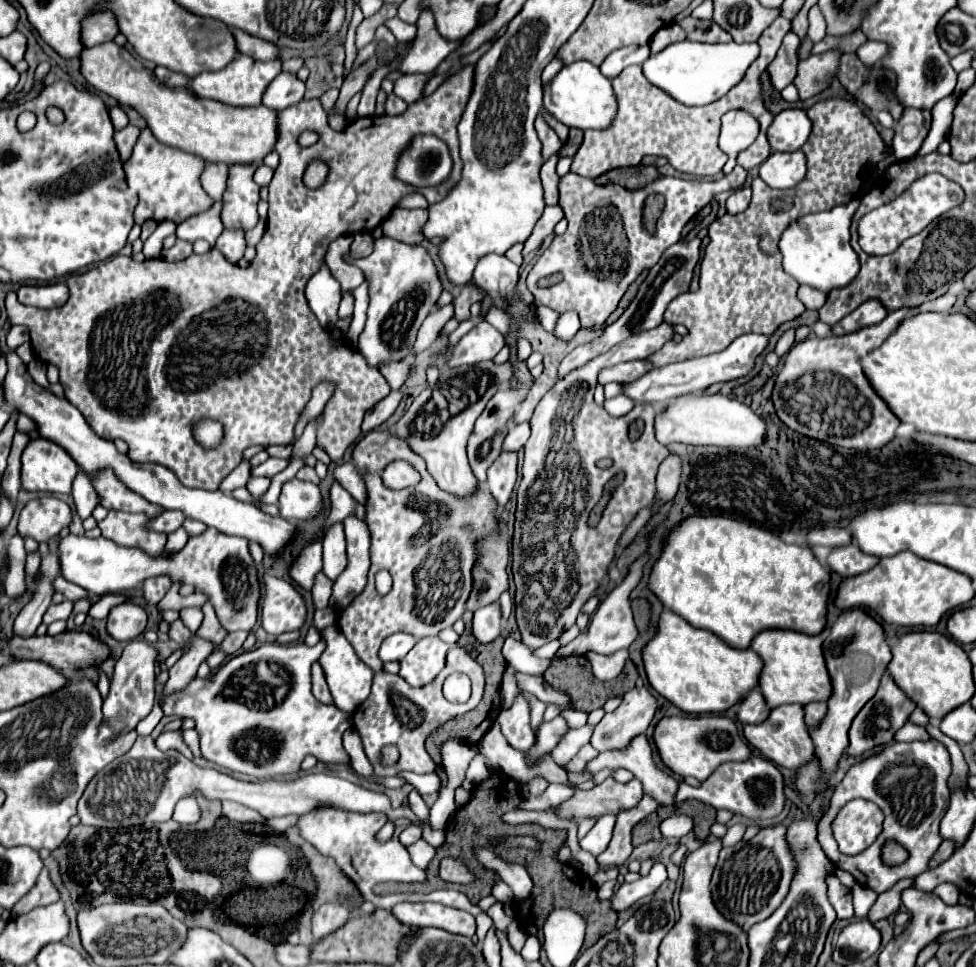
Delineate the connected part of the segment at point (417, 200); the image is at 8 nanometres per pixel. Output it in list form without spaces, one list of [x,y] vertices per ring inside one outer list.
[[[412,193],[412,195],[408,195],[408,197],[404,197],[402,201],[400,201],[400,207],[408,207],[408,209],[416,209],[416,207],[422,207],[422,209],[426,209],[430,203],[426,201],[426,197],[422,197],[420,193]]]

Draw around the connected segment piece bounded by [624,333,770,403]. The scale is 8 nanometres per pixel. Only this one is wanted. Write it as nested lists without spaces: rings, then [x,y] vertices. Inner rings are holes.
[[[760,333],[740,335],[736,341],[732,341],[732,345],[728,349],[724,349],[720,353],[712,353],[712,355],[706,355],[706,357],[688,359],[688,361],[682,361],[682,363],[672,363],[672,365],[648,371],[644,377],[628,383],[626,389],[624,389],[624,395],[628,395],[632,401],[666,403],[666,401],[672,401],[676,397],[682,397],[684,393],[702,391],[702,389],[706,389],[714,383],[740,379],[754,369],[758,355],[768,347],[768,341],[770,341],[770,337],[760,335]]]

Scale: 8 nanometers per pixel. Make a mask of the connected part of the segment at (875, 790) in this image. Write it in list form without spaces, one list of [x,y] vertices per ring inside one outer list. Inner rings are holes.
[[[936,739],[912,741],[912,743],[890,743],[880,753],[868,757],[858,765],[852,765],[846,777],[836,785],[830,801],[830,809],[818,823],[818,841],[824,853],[828,855],[828,859],[836,867],[852,873],[856,883],[874,889],[876,893],[884,893],[892,889],[892,885],[896,885],[896,881],[904,877],[916,877],[924,873],[934,853],[938,851],[940,843],[944,841],[944,837],[940,837],[940,817],[944,817],[944,809],[948,807],[950,801],[950,789],[948,789],[950,773],[952,773],[950,753]],[[854,799],[874,801],[884,811],[886,815],[884,831],[876,839],[876,843],[870,845],[864,853],[844,855],[838,851],[836,839],[832,837],[830,823],[834,821],[842,805]],[[888,841],[894,841],[908,851],[908,859],[904,863],[890,867],[882,861],[882,847]]]

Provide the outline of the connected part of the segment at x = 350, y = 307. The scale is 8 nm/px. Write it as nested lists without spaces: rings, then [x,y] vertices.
[[[350,291],[342,293],[342,301],[340,301],[340,309],[338,309],[338,319],[350,319],[354,311],[354,299],[350,295]]]

